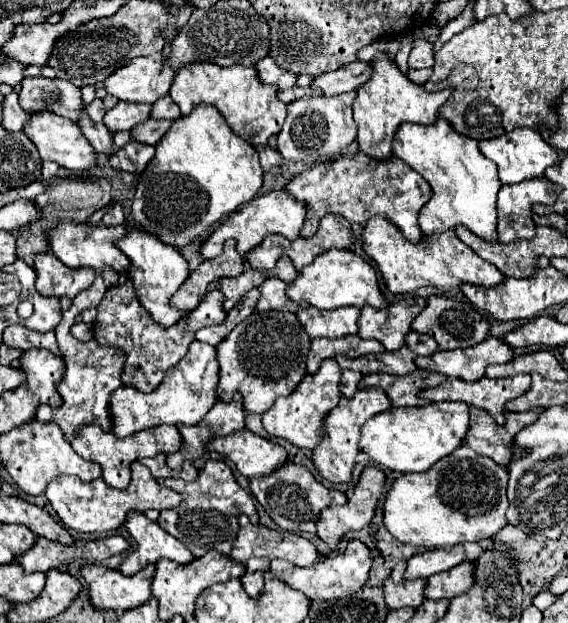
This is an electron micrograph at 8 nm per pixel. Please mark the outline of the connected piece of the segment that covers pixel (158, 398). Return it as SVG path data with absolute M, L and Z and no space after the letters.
M193 341L181 363L177 363L167 371L163 383L155 391L143 393L131 385L123 385L111 395L109 401L109 409L113 417L111 433L115 437L127 437L131 433L165 423L197 425L217 403L217 393L215 393L217 381L219 381L219 363L215 357L215 347L201 341Z

